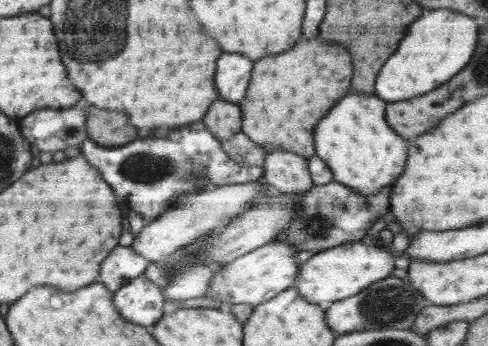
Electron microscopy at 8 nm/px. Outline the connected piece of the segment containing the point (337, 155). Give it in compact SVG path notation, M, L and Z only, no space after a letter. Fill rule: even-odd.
M349 92L313 130L315 155L331 170L332 180L357 193L373 196L379 189L393 186L405 168L407 140L399 136L385 118L388 102L377 95L361 96Z

